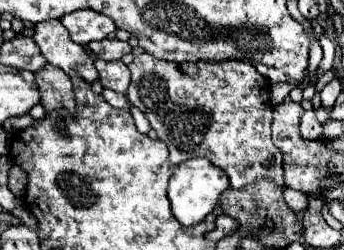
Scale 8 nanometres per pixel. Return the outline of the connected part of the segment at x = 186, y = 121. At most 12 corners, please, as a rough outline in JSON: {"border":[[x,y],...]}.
{"border":[[141,54],[127,98],[235,190],[285,186],[269,84],[251,64]]}

